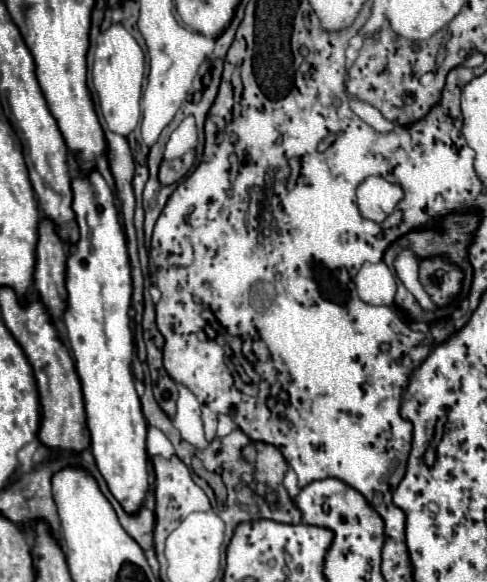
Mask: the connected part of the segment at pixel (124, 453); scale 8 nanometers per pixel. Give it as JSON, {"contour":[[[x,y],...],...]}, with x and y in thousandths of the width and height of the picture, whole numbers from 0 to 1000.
{"contour":[[[203,292],[179,299],[154,299],[146,309],[150,323],[150,364],[162,388],[162,412],[142,423],[138,464],[133,464],[133,495],[138,495],[138,529],[129,536],[129,557],[138,564],[138,584],[146,608],[154,615],[158,643],[170,663],[170,687],[179,708],[179,732],[187,742],[187,770],[203,811],[211,814],[224,842],[244,859],[261,880],[281,880],[294,869],[298,845],[306,838],[302,814],[302,725],[290,711],[285,680],[273,663],[269,619],[273,619],[273,574],[265,564],[265,526],[269,526],[269,457],[257,423],[257,402],[244,385],[232,326],[220,320]]]}

